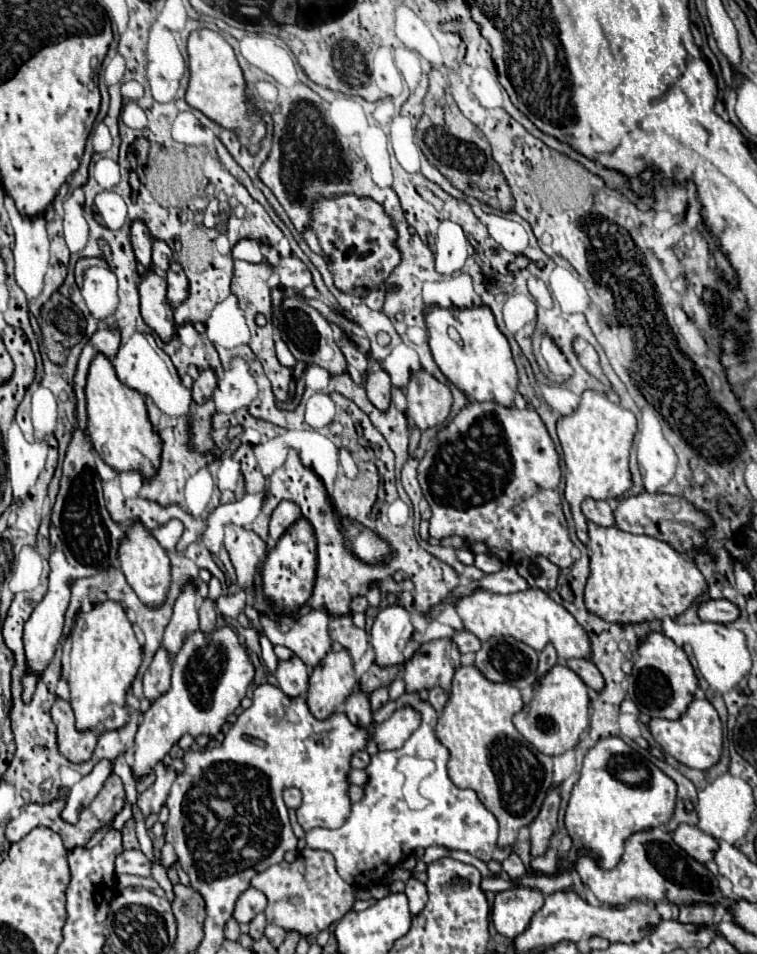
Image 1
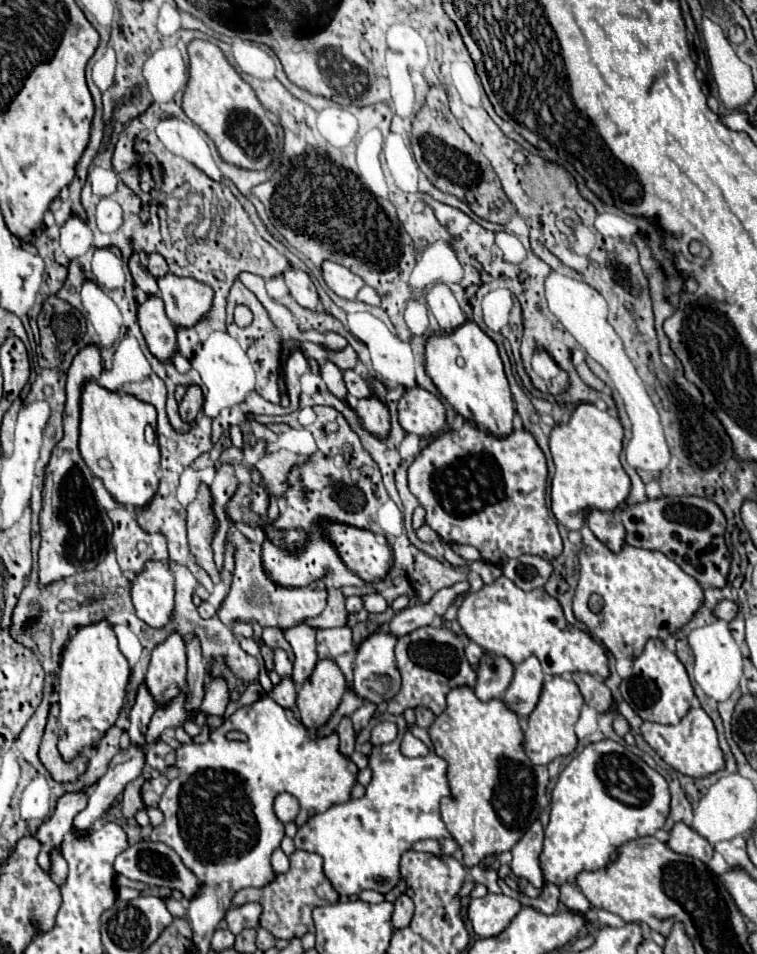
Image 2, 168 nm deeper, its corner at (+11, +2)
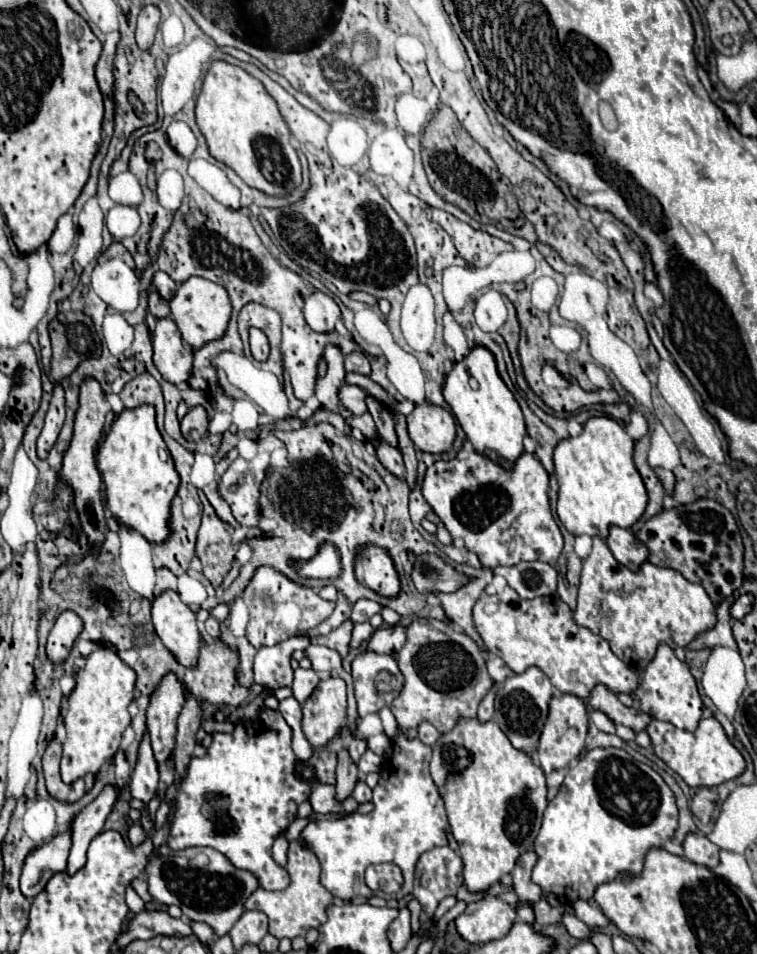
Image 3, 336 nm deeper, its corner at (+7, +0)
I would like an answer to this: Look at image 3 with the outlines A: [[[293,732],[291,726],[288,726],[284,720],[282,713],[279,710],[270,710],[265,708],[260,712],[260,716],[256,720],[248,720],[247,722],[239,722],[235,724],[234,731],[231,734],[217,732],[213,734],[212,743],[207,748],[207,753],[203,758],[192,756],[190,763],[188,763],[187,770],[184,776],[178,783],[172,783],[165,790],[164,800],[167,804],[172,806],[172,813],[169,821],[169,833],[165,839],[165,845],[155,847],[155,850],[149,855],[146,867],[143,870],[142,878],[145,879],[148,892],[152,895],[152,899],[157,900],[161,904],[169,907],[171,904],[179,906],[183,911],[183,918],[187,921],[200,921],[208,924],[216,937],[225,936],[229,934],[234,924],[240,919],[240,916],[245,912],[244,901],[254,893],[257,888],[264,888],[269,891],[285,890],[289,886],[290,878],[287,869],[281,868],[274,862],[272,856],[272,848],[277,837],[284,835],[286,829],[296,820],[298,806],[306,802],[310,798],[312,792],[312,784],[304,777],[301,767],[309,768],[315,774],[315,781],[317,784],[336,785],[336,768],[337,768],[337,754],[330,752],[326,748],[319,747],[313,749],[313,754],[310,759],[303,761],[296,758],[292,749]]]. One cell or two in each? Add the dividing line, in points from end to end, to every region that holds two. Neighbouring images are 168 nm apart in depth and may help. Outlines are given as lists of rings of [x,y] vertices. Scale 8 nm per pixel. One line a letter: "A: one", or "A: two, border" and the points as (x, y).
A: two, border (164, 845), (173, 849), (191, 846), (216, 849), (233, 865), (245, 869), (259, 886)

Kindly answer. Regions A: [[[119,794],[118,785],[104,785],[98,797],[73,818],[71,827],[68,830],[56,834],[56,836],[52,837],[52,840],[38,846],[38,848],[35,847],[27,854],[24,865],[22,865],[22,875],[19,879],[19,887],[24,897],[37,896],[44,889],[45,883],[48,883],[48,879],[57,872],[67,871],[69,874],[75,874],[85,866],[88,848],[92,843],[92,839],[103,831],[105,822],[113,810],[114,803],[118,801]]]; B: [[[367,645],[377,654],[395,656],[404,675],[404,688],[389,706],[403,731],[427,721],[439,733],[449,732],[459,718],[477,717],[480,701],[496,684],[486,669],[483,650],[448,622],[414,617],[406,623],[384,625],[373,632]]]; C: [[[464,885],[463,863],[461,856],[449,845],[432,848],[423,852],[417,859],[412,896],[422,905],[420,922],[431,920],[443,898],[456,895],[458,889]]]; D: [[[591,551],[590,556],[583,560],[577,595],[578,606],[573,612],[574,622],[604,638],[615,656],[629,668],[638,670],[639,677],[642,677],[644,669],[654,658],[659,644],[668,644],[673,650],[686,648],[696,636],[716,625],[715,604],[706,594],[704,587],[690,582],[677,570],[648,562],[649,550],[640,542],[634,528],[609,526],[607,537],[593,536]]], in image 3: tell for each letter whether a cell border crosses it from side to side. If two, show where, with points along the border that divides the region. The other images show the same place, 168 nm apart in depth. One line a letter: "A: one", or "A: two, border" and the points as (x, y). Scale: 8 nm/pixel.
A: two, border (71, 827), (71, 844), (67, 855), (66, 870)
B: two, border (406, 623), (404, 643), (395, 655)
C: one
D: two, border (604, 538), (607, 548), (621, 564), (631, 569), (637, 569), (646, 561)

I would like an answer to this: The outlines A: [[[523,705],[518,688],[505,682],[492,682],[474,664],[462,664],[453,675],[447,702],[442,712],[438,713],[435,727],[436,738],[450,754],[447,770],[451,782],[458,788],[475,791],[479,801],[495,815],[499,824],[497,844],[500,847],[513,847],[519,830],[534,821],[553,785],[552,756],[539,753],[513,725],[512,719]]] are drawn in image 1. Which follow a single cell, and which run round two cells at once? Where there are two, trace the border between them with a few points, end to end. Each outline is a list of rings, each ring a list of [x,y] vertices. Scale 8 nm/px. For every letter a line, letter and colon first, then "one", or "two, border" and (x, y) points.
A: one

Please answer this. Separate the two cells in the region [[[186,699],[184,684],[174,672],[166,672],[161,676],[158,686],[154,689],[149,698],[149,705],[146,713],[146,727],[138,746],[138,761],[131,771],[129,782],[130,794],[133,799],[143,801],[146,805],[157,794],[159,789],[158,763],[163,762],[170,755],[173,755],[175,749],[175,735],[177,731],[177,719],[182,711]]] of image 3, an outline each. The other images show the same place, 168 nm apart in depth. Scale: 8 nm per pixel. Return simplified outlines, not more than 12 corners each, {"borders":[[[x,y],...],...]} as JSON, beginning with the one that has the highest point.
{"borders":[[[171,671],[145,721],[157,763],[173,755],[184,684]],[[149,732],[138,744],[138,761],[127,785],[147,805],[159,789]]]}

